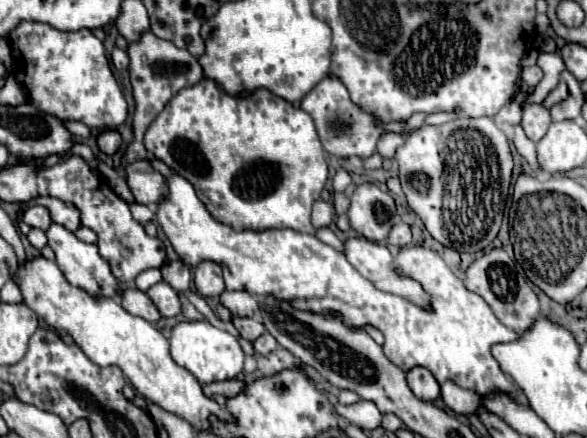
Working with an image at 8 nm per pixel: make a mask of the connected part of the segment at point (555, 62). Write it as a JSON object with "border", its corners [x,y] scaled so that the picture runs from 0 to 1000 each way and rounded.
{"border":[[[944,119],[944,123],[920,123],[917,128],[917,151],[925,160],[925,178],[910,201],[908,212],[901,217],[893,240],[894,244],[903,237],[922,237],[947,199],[954,183],[954,169],[961,160],[961,137],[954,132],[951,119]]]}

